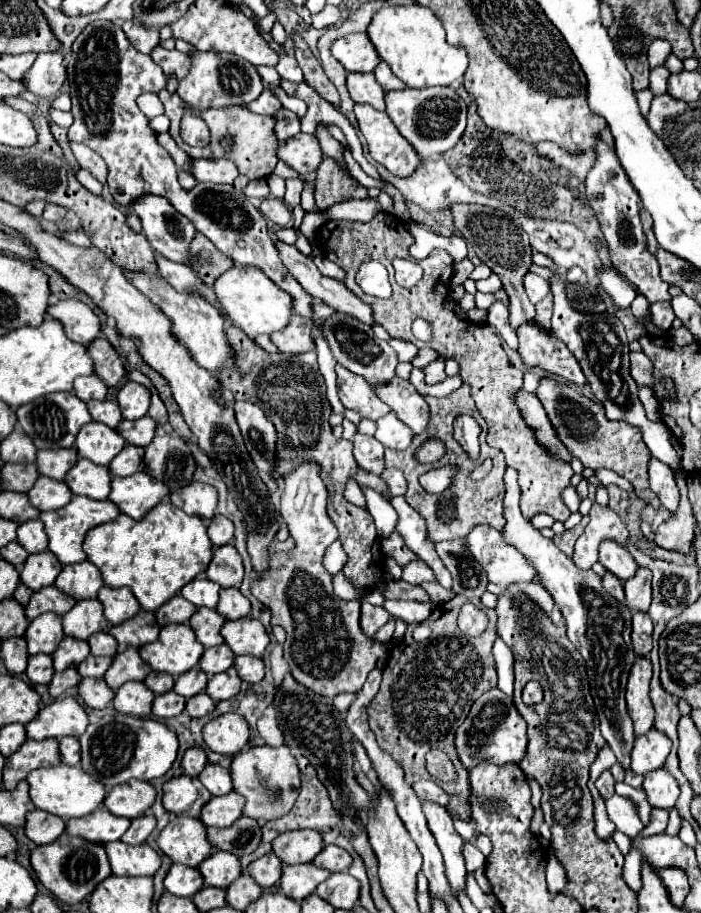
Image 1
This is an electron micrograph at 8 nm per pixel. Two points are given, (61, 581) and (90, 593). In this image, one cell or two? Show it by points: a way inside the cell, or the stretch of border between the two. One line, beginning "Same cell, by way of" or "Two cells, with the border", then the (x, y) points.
Same cell, by way of (72, 590)

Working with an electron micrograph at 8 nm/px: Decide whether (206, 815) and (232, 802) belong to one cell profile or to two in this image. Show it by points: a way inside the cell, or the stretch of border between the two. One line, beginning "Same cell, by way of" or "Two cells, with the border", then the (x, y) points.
Same cell, by way of (207, 816)

